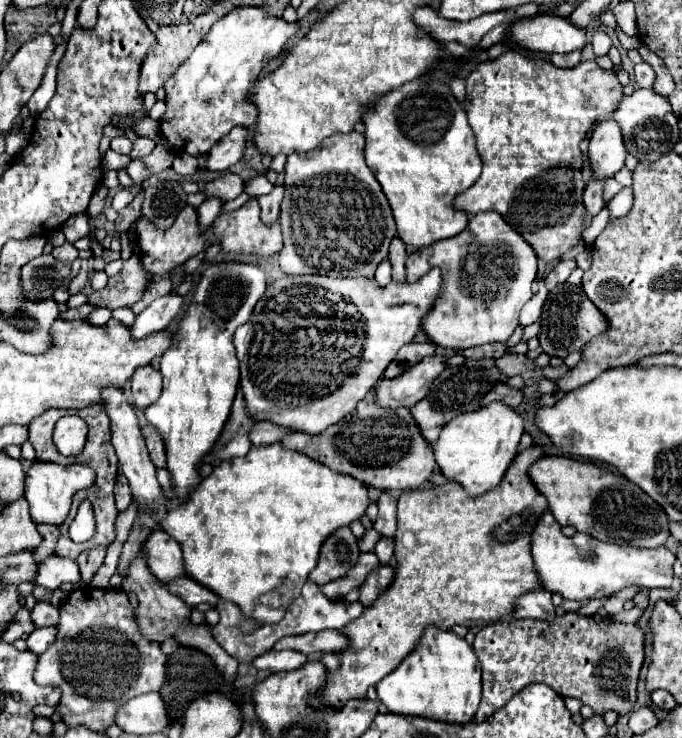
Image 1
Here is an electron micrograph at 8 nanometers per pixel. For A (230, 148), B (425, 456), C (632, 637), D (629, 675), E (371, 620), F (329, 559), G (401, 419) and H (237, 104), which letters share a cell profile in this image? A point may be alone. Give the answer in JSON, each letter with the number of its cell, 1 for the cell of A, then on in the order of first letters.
{"A":1,"B":2,"C":3,"D":3,"E":4,"F":5,"G":2,"H":6}

